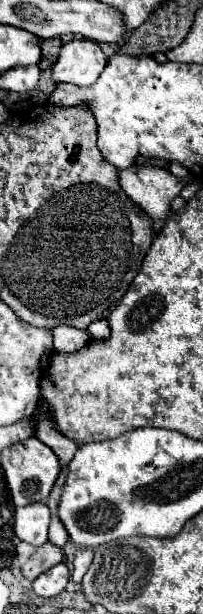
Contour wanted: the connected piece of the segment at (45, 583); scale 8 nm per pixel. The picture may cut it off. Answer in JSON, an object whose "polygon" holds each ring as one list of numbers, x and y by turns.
{"polygon":[[59,563,33,581,33,591,39,597,55,597,65,591,67,581,69,581,69,569,65,563]]}

